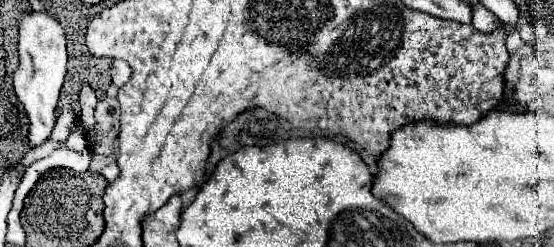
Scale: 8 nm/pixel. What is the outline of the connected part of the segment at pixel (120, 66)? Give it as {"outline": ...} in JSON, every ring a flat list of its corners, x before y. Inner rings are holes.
{"outline":[[115,59,113,65,111,65,111,75,113,75,113,83,117,87,125,85,125,81,131,77,131,69,127,65,127,61,121,61,121,59]]}

